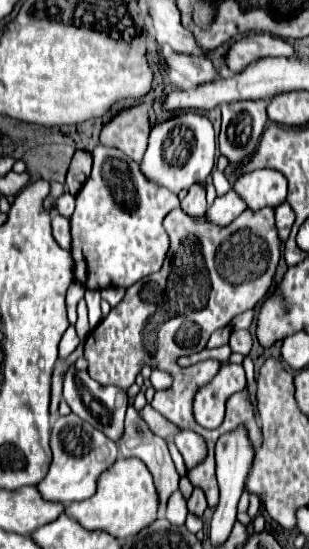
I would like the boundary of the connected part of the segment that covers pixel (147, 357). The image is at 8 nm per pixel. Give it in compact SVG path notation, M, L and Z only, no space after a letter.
M181 208L173 210L169 214L169 218L163 220L163 226L169 234L169 250L167 250L167 258L161 266L161 270L157 274L149 274L143 280L135 282L133 286L127 288L125 298L111 308L111 312L105 316L105 320L99 322L99 326L91 332L91 336L85 342L85 358L89 362L89 374L93 380L97 380L99 384L107 386L121 386L121 388L129 388L137 374L141 372L143 364L163 370L167 374L173 376L173 384L170 389L160 390L155 393L151 406L158 410L167 420L171 420L173 424L177 424L181 430L195 430L205 442L207 442L207 458L189 470L189 480L193 482L193 486L203 488L205 496L207 496L207 504L209 506L217 506L219 502L219 488L217 488L217 480L215 480L215 458L213 458L213 448L215 442L221 434L235 430L239 424L247 422L247 430L249 436L253 440L253 444L259 440L259 426L257 426L257 418L253 412L253 406L247 400L247 388L233 394L226 402L226 412L223 424L215 430L207 430L203 426L199 426L191 414L191 398L195 394L195 390L203 384L207 384L217 372L219 372L219 362L211 362L211 364L195 364L191 366L191 370L183 370L181 366L177 366L177 358L183 354L195 354L199 350L203 350L207 346L209 336L217 330L229 324L229 320L245 310L251 310L255 304L259 304L265 294L271 288L273 276L275 276L275 268L279 264L279 256L281 256L281 242L279 242L279 232L275 230L275 210L273 208L263 208L263 210L245 210L241 216L237 216L231 224L227 226L215 226L213 222L207 222L205 216L203 218L191 218L189 214L183 214Z

